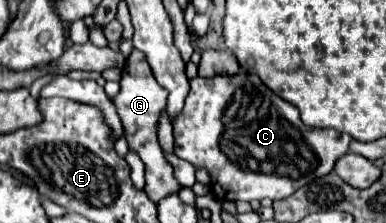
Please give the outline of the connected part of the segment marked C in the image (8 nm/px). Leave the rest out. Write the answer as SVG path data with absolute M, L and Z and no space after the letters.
M238 72L236 76L212 76L212 78L192 78L190 80L190 92L188 92L188 98L184 100L184 108L180 110L180 114L172 120L172 126L174 126L174 154L182 160L188 160L196 170L198 168L204 168L208 170L210 174L210 192L220 200L230 200L230 202L236 202L236 200L262 200L262 198L270 198L270 200L282 200L282 198L288 198L292 196L298 188L302 188L304 184L312 182L314 178L320 178L320 176L326 176L332 172L336 160L340 156L344 156L350 148L350 142L352 142L352 136L344 134L344 132L336 132L336 130L318 130L318 128L308 128L300 116L298 116L298 110L284 102L280 96L276 96L272 90L268 90L268 86L262 84L262 80L256 76L256 74L246 74L246 72Z

